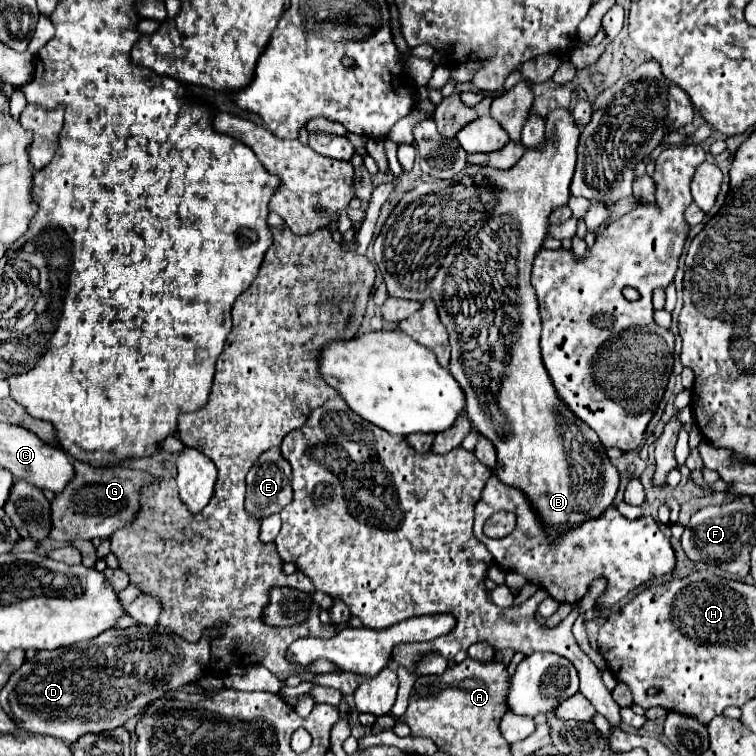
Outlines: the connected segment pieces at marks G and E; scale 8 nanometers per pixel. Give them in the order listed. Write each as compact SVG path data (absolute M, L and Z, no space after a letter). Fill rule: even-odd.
M74 462L76 478L66 486L64 492L52 500L52 532L54 540L94 540L110 538L122 526L128 526L140 512L142 486L156 482L158 478L132 468L94 468L84 462ZM86 476L86 482L84 482Z
M270 448L260 454L246 476L244 508L258 520L278 514L292 502L292 470L280 448Z

